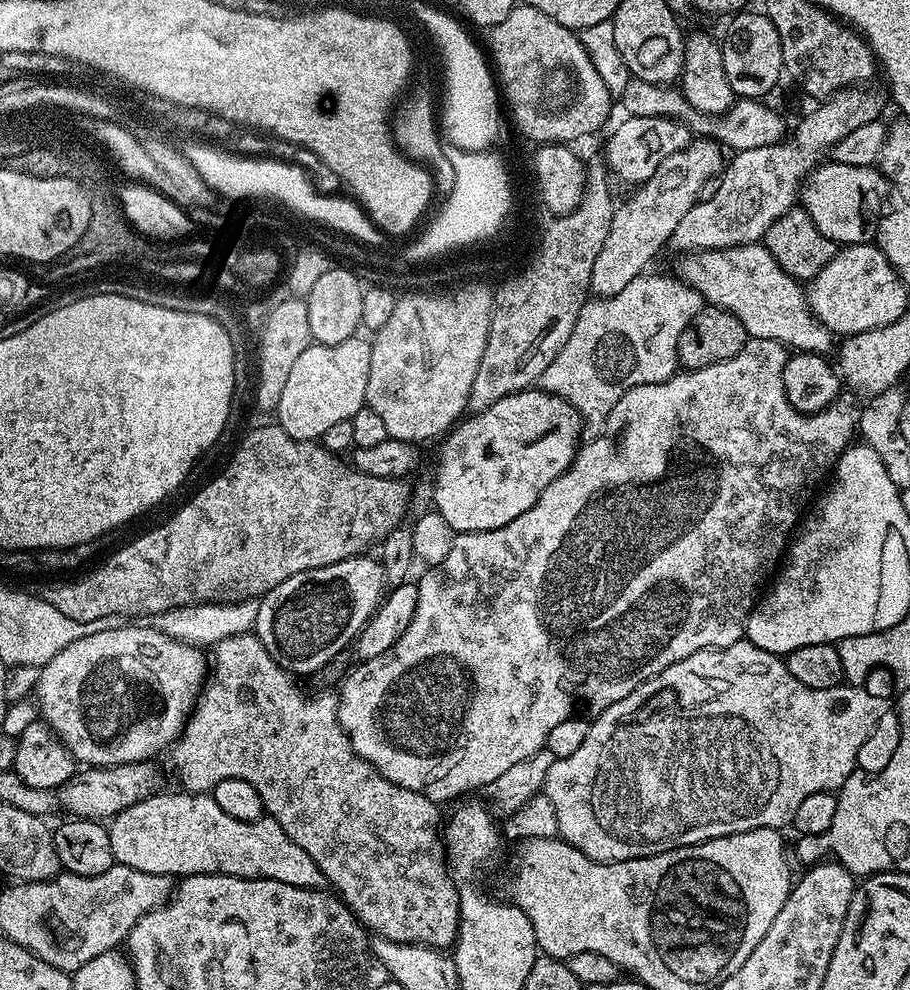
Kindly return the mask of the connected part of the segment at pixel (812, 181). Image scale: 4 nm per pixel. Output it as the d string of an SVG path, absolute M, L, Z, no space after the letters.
M821 162L808 173L798 193L799 203L810 214L814 226L838 246L866 244L875 241L885 211L884 199L889 199L890 185L879 167L846 166Z

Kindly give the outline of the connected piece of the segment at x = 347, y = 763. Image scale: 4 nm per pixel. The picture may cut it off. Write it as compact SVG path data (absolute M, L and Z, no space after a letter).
M251 631L220 639L211 652L212 677L209 680L207 677L191 709L190 719L185 724L184 731L180 733L180 739L170 748L172 760L176 763L176 772L180 775L179 787L185 792L208 794L218 786L218 782L226 778L242 778L242 782L250 782L250 786L258 790L258 798L262 798L265 813L276 820L278 826L282 826L282 830L286 830L286 834L290 834L290 838L294 838L294 842L298 842L298 846L302 846L302 850L306 850L306 854L314 858L314 862L318 862L318 870L322 870L325 881L337 888L335 891L339 899L347 904L348 909L355 914L357 920L369 933L403 944L424 944L427 948L451 949L456 943L460 925L460 893L450 875L446 859L441 832L442 816L440 820L440 812L436 809L439 808L437 801L426 798L414 790L406 790L406 786L398 786L390 782L390 778L386 778L374 766L370 766L370 762L357 756L348 733L340 725L340 701L337 693L316 692L311 696L293 673L278 666L278 662L270 658L270 650L266 650L266 646L262 646L262 642Z

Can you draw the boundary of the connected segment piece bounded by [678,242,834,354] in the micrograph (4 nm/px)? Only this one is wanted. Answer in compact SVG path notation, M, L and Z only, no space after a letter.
M757 242L754 244L743 244L742 246L730 246L729 248L715 248L714 250L706 250L705 252L693 252L685 255L684 260L680 264L680 272L678 271L679 279L683 280L685 284L689 284L694 290L700 292L700 296L713 308L721 308L730 314L734 314L734 318L738 318L738 322L742 322L744 329L748 331L749 337L754 340L773 340L778 342L781 346L789 346L793 344L793 349L796 352L818 352L821 354L828 354L828 351L833 351L834 348L834 333L826 327L821 320L817 320L816 316L810 310L808 305L808 298L805 289L802 287L801 281L795 280L790 274L786 274L786 270L782 270L782 266L778 266L778 262L774 262L774 254L770 254L770 250L763 243Z

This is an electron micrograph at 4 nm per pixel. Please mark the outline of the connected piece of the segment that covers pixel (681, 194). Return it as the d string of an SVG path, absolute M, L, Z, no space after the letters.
M711 138L693 139L692 143L678 150L678 154L670 154L670 158L666 158L662 166L658 166L658 170L654 170L654 174L650 174L650 178L633 191L636 193L621 208L619 205L613 211L610 234L606 234L606 242L602 242L602 251L598 253L598 258L594 258L591 291L597 297L618 294L618 290L634 282L634 278L649 271L648 263L659 254L663 244L667 245L671 241L674 230L678 230L678 222L686 218L686 210L696 205L702 182L719 177L725 167L726 160L725 157L720 157L720 152L722 153L721 145Z

